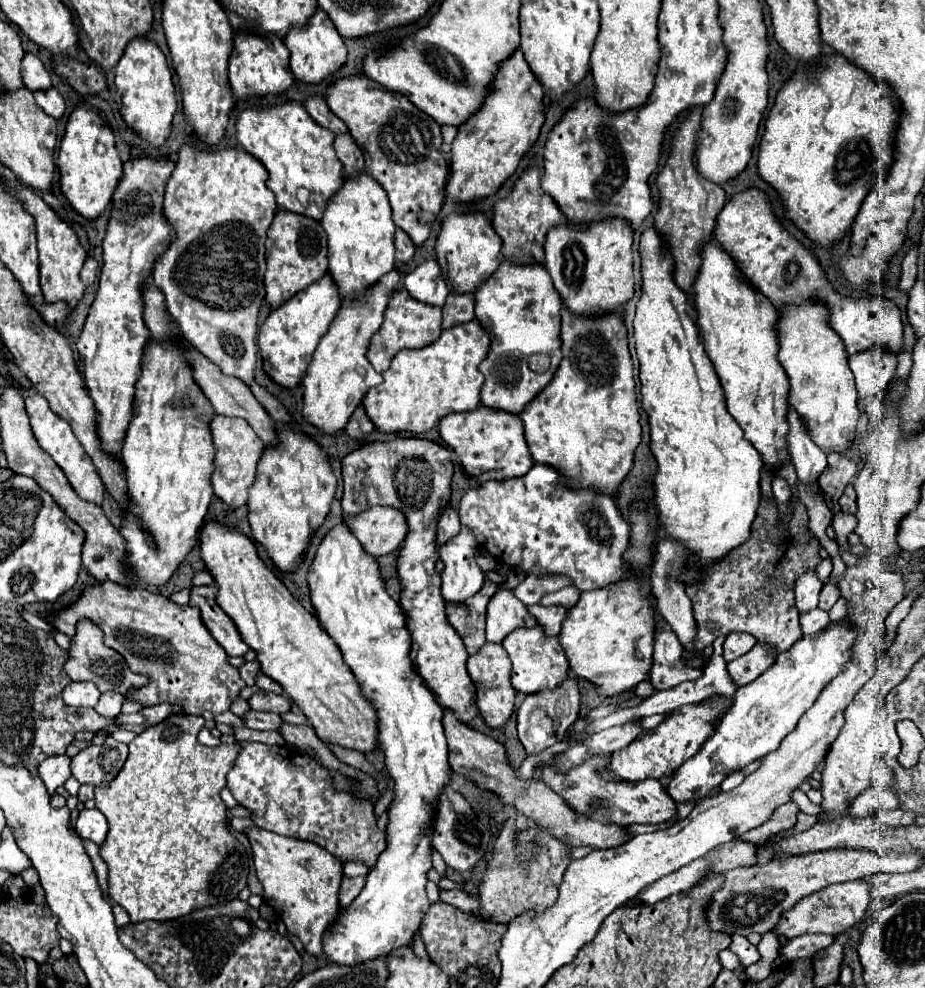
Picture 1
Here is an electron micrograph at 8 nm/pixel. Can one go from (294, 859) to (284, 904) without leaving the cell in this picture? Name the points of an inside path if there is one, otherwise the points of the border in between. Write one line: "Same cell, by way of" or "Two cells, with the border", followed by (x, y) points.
Same cell, by way of (285, 879)

